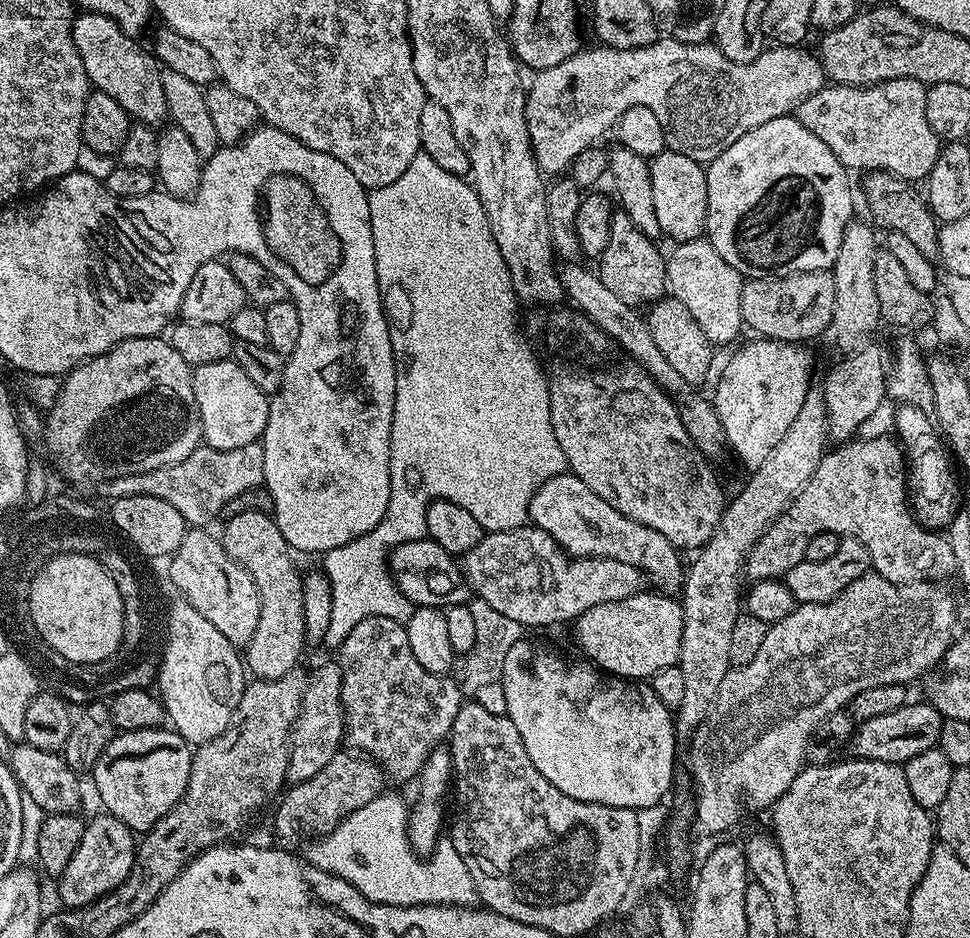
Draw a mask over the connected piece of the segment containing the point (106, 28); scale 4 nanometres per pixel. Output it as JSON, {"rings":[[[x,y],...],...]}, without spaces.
{"rings":[[[86,11],[73,19],[72,37],[74,46],[78,46],[82,66],[86,66],[88,83],[95,91],[110,94],[133,121],[160,126],[169,119],[166,94],[162,91],[161,65],[145,45],[144,49],[139,44],[139,39],[125,34],[110,17]]]}

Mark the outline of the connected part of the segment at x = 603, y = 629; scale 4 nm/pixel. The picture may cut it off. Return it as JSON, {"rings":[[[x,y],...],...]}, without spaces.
{"rings":[[[641,590],[618,602],[590,606],[574,622],[576,640],[587,659],[601,673],[633,682],[647,681],[658,670],[680,663],[684,606],[679,599],[659,591]]]}

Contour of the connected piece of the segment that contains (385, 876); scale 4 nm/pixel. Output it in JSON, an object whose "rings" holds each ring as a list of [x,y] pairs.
{"rings":[[[381,794],[378,798],[374,798],[374,802],[366,802],[366,806],[362,806],[358,810],[354,810],[350,815],[341,820],[333,832],[328,832],[326,835],[313,839],[307,845],[308,856],[306,855],[307,863],[313,864],[318,870],[329,872],[335,876],[342,877],[346,882],[350,882],[350,886],[354,886],[357,893],[364,900],[373,900],[376,904],[393,904],[399,908],[417,908],[419,904],[455,904],[457,906],[472,906],[477,903],[476,887],[474,886],[474,878],[470,878],[470,870],[466,870],[466,862],[462,862],[461,856],[458,855],[458,850],[454,850],[451,839],[442,838],[436,844],[435,852],[431,853],[427,858],[421,858],[414,849],[408,837],[408,814],[410,811],[409,805],[404,805],[404,800],[400,796],[388,796],[389,794]]]}

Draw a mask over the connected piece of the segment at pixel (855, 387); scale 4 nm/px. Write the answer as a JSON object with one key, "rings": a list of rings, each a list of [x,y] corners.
{"rings":[[[869,342],[862,348],[857,348],[855,352],[845,355],[844,360],[840,360],[833,366],[828,374],[828,381],[822,387],[824,405],[828,411],[828,435],[833,441],[847,442],[859,433],[862,422],[866,422],[867,416],[873,410],[881,410],[883,400],[886,400],[888,390],[888,368],[886,365],[890,360],[890,352],[877,342]]]}

